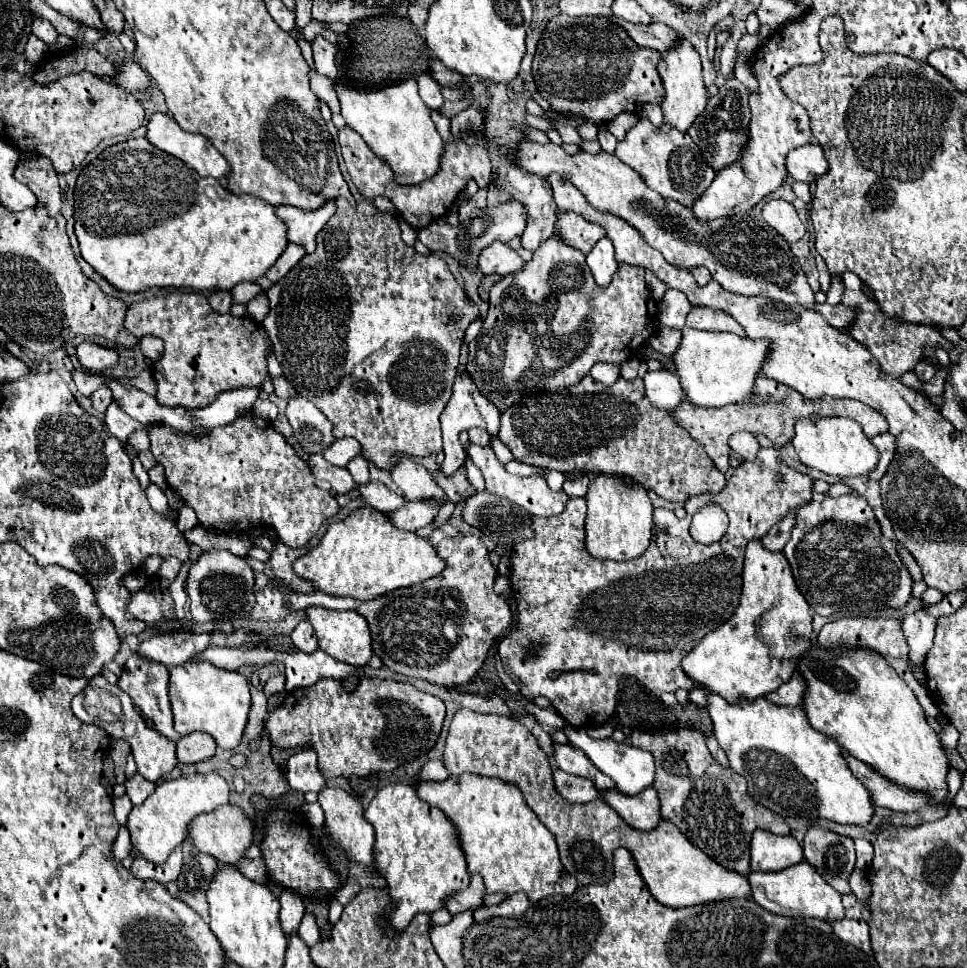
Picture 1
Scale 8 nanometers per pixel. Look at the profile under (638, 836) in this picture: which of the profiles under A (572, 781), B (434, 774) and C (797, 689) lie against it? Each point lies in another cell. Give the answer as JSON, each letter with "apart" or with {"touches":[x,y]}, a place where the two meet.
{"A":{"touches":[567,799]},"B":{"touches":[445,767]},"C":"apart"}

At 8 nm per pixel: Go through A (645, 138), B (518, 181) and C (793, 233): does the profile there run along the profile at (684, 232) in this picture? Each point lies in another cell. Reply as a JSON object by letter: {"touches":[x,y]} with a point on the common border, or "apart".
{"A":{"touches":[646,182]},"B":{"touches":[530,172]},"C":{"touches":[774,229]}}

